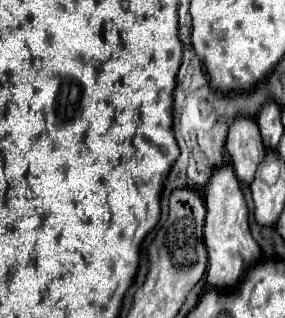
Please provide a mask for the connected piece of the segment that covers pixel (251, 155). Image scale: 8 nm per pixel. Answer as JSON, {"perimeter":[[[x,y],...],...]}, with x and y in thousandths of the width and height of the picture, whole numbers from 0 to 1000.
{"perimeter":[[[832,362],[796,425],[796,475],[811,487],[811,519],[853,575],[881,575],[895,538],[930,487],[930,456],[916,443],[909,399],[888,368]]]}

